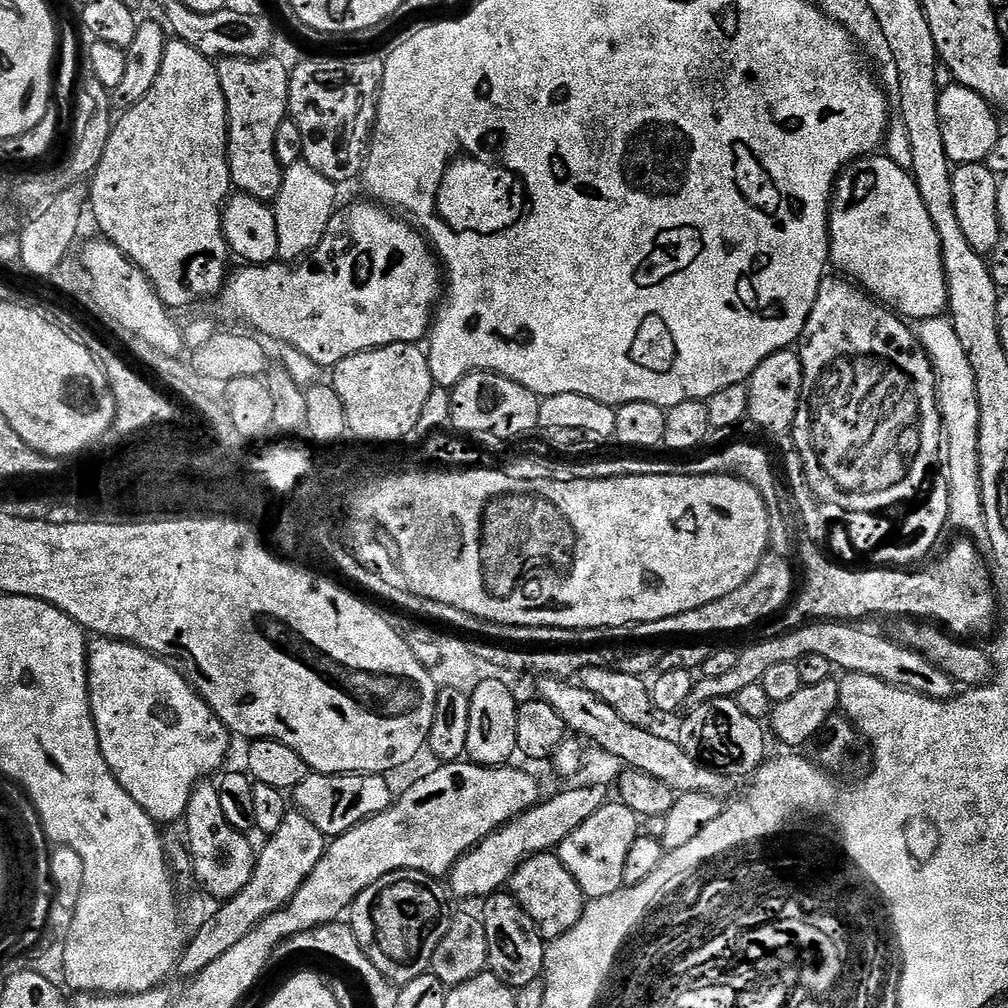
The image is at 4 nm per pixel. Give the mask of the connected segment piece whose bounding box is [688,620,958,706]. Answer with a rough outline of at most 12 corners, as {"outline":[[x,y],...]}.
{"outline":[[817,620],[760,640],[688,704],[733,699],[806,654],[950,700],[957,681],[920,652],[852,622]]}

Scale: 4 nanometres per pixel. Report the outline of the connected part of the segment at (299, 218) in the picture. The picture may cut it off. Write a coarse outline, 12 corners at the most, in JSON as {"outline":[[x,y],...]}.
{"outline":[[304,161],[284,169],[272,204],[278,258],[316,248],[339,187]]}

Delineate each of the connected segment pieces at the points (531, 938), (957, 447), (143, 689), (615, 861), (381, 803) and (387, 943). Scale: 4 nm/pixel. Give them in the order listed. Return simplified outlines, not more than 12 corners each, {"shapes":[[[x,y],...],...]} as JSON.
{"shapes":[[[508,890],[483,904],[487,971],[541,979],[546,941]],[[951,319],[921,320],[936,372],[948,528],[984,546],[976,375]],[[124,640],[88,646],[106,766],[157,825],[225,767],[228,728]],[[606,802],[560,843],[562,866],[589,901],[625,887],[642,824]],[[309,771],[291,803],[325,838],[394,803],[380,774]],[[400,868],[356,896],[350,923],[396,986],[431,969],[446,888]]]}

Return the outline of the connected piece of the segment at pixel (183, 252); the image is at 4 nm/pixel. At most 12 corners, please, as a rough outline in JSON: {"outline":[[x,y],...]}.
{"outline":[[169,39],[90,177],[169,310],[230,275],[216,64]]}

